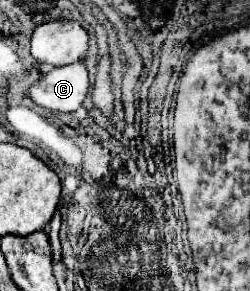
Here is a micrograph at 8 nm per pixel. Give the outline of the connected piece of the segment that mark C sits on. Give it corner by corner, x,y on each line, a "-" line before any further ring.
82,61
72,63
68,67
54,67
44,73
40,81
36,81
28,89
28,97
32,103
60,113
76,111
88,93
88,71

